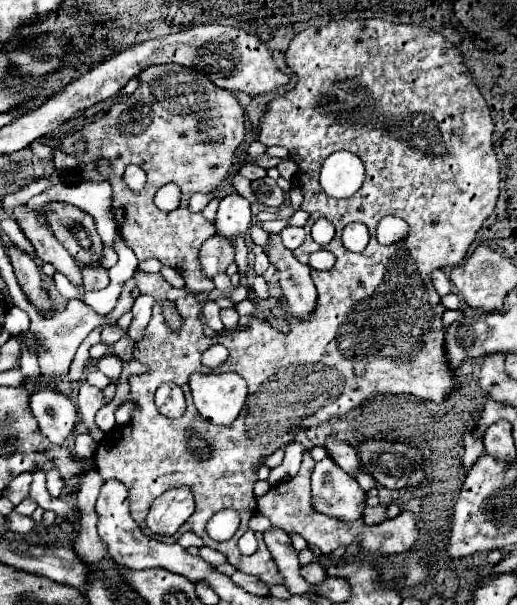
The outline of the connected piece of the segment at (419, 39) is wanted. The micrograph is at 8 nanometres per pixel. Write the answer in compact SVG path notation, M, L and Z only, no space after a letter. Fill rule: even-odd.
M378 18L338 20L322 28L306 28L304 32L296 34L286 50L286 64L296 76L296 86L290 92L276 96L266 106L266 112L260 118L258 140L266 146L284 146L290 150L292 158L298 158L298 172L294 182L298 178L304 194L300 208L306 210L310 218L304 226L306 240L292 252L294 258L300 264L308 264L310 254L318 248L330 250L336 256L332 270L310 272L318 288L318 312L310 316L310 320L288 320L292 324L288 334L274 330L268 322L252 318L250 326L246 328L206 336L200 314L202 306L192 292L186 292L184 288L176 290L160 274L146 274L136 268L132 276L136 280L136 288L142 294L154 296L156 300L172 300L184 318L184 326L180 332L170 332L162 320L160 306L156 304L152 308L152 320L146 328L144 340L138 350L134 350L134 358L144 362L148 370L140 376L130 376L130 394L126 398L138 404L138 412L134 412L130 424L118 426L106 434L94 454L102 478L116 478L128 488L130 514L140 524L140 528L144 528L142 522L148 512L148 504L158 494L170 488L188 486L194 494L196 510L174 536L166 538L166 542L176 542L184 532L192 530L204 540L206 546L226 554L228 562L236 564L238 570L254 574L266 584L282 584L282 576L262 540L262 534L256 532L258 550L252 556L242 556L236 546L236 540L248 530L248 522L256 514L256 498L252 494L252 486L258 482L256 468L264 464L272 452L294 442L298 432L316 428L332 418L348 414L370 394L390 392L414 394L432 402L444 400L456 380L454 372L446 368L446 358L442 356L444 308L440 304L438 292L432 286L432 272L436 268L462 264L470 244L476 238L476 232L496 206L500 184L500 162L492 146L494 122L490 118L488 104L468 72L462 52L444 40L444 36L438 32L410 24L392 24ZM338 148L350 148L350 152L358 152L366 164L366 180L362 188L352 198L344 200L326 196L318 184L318 164L322 164L326 156ZM388 214L400 216L410 230L404 242L382 246L376 240L376 226ZM318 218L330 220L336 228L336 236L326 246L318 246L310 236L310 228ZM350 222L362 222L370 230L370 242L364 252L350 252L340 242L340 230ZM210 344L224 344L230 350L228 360L218 368L218 372L242 374L248 384L246 404L234 424L226 428L218 428L202 420L192 404L188 388L190 374L196 370L206 370L200 364L200 356ZM162 382L174 382L184 388L188 408L180 420L162 416L154 406L154 392ZM196 434L210 444L210 458L198 458L190 452L188 440ZM226 508L232 508L240 514L240 530L228 542L216 542L206 534L206 522L216 512Z

